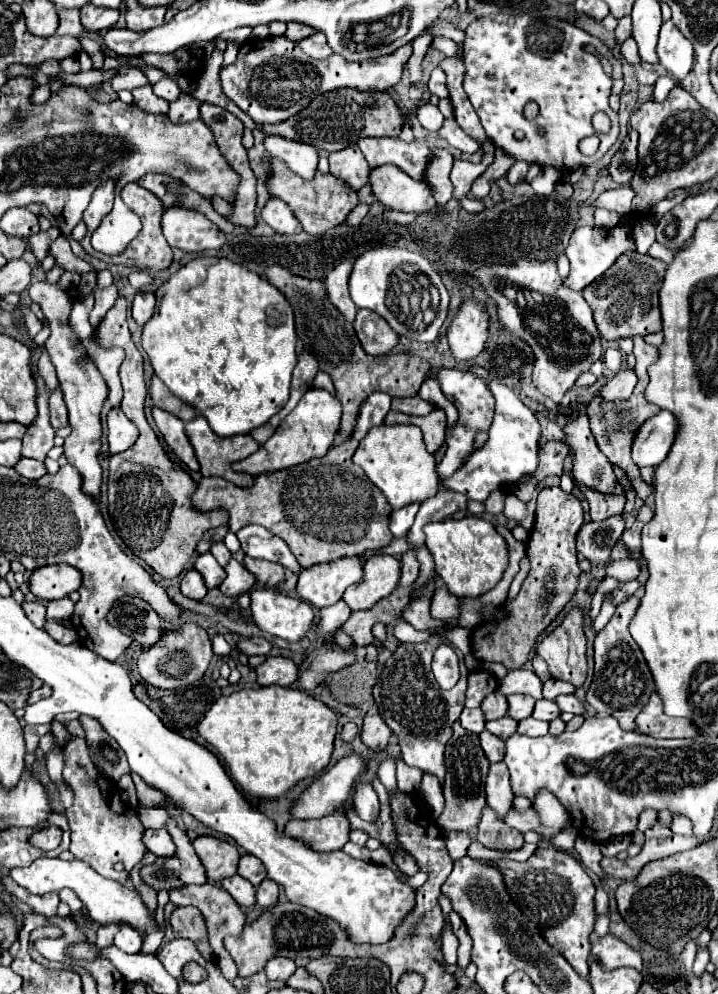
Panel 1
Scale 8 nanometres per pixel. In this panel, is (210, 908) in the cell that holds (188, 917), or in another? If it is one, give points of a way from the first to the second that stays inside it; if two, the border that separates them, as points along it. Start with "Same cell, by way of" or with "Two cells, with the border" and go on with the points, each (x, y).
Two cells, with the border (177, 907), (194, 906), (201, 911), (206, 925), (210, 928), (208, 941), (216, 956), (215, 962)

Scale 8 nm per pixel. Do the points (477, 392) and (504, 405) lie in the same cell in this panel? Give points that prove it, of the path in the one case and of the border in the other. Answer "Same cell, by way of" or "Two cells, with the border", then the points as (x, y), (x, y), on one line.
Two cells, with the border (468, 369), (471, 374), (485, 381), (485, 384), (487, 384), (495, 397), (495, 411), (493, 419), (490, 421), (488, 433)

